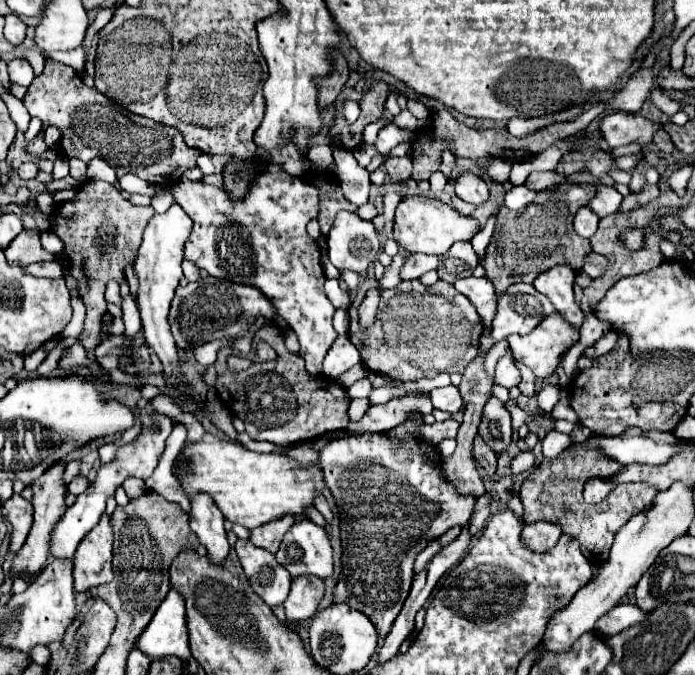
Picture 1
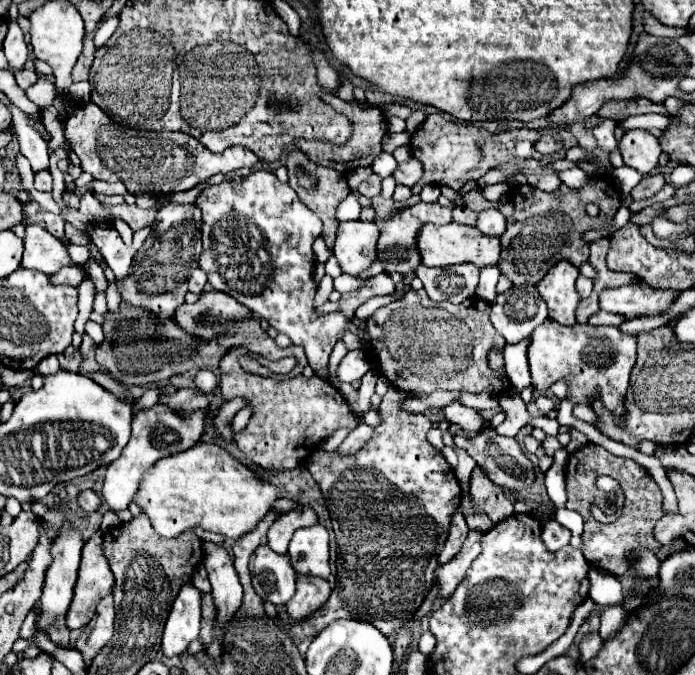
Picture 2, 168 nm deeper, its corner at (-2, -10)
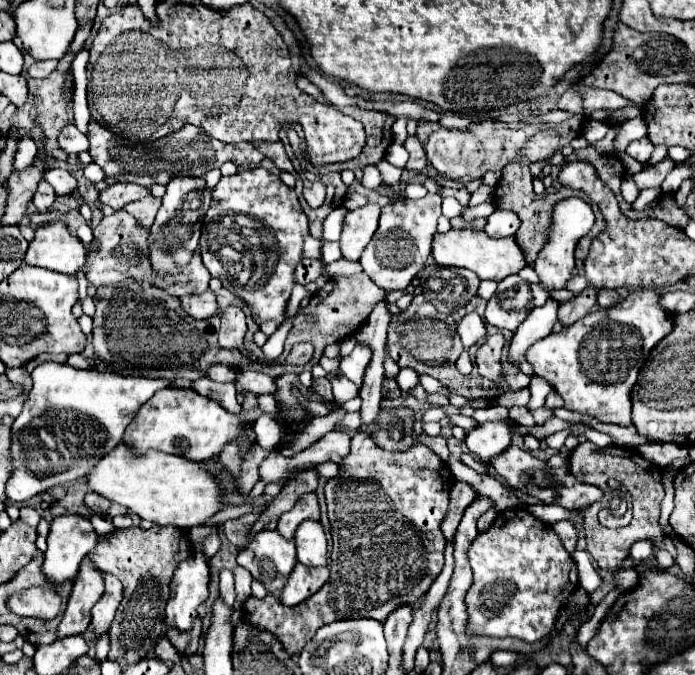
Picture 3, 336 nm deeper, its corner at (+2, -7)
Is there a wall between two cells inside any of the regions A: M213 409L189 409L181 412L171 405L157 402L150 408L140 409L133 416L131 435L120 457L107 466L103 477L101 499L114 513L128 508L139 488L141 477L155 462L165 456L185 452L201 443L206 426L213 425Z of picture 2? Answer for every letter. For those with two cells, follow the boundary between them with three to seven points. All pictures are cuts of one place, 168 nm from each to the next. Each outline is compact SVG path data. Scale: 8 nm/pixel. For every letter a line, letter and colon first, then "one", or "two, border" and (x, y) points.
A: one

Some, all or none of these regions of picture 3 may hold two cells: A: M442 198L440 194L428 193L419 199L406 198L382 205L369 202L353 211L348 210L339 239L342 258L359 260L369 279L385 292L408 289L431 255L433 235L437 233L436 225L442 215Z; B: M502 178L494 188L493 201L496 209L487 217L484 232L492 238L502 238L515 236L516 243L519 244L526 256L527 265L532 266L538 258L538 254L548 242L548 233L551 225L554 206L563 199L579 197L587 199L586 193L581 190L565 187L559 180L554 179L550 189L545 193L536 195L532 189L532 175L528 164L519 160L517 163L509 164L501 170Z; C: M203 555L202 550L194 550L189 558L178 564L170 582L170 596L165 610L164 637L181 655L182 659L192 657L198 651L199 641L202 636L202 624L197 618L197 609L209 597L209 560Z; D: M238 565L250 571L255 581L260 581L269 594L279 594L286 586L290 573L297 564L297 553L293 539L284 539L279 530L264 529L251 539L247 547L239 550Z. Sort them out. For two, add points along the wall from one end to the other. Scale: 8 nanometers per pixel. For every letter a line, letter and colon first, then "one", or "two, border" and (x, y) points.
A: two, border (381, 205), (378, 225), (363, 249), (359, 260)
B: two, border (497, 208), (510, 209), (517, 216), (520, 221), (515, 235)
C: two, border (197, 618), (187, 630), (166, 627)
D: one

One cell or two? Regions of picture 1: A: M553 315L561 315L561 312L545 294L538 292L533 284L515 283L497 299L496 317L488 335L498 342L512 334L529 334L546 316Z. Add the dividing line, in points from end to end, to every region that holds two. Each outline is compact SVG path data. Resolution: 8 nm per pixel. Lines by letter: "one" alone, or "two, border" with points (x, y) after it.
A: one

